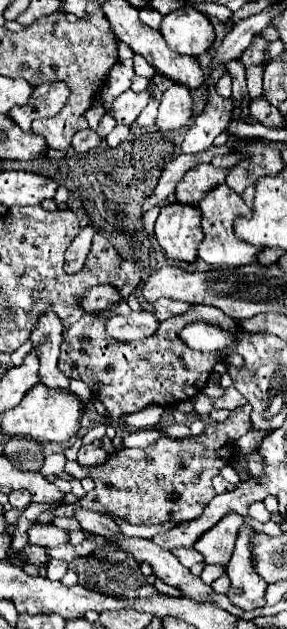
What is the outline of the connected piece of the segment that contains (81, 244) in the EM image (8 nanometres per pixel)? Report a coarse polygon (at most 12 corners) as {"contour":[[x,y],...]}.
{"contour":[[81,230],[65,252],[67,274],[83,268],[95,230]]}

